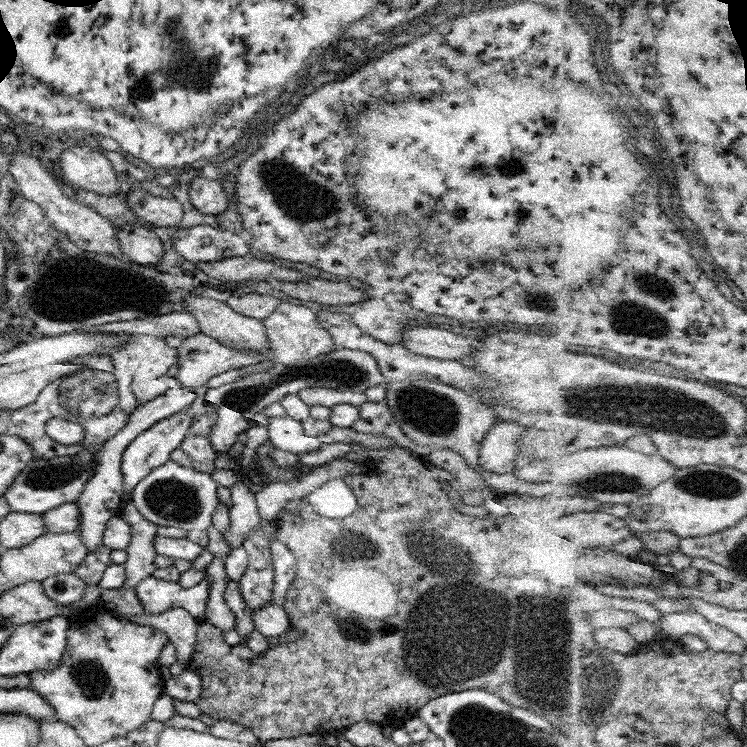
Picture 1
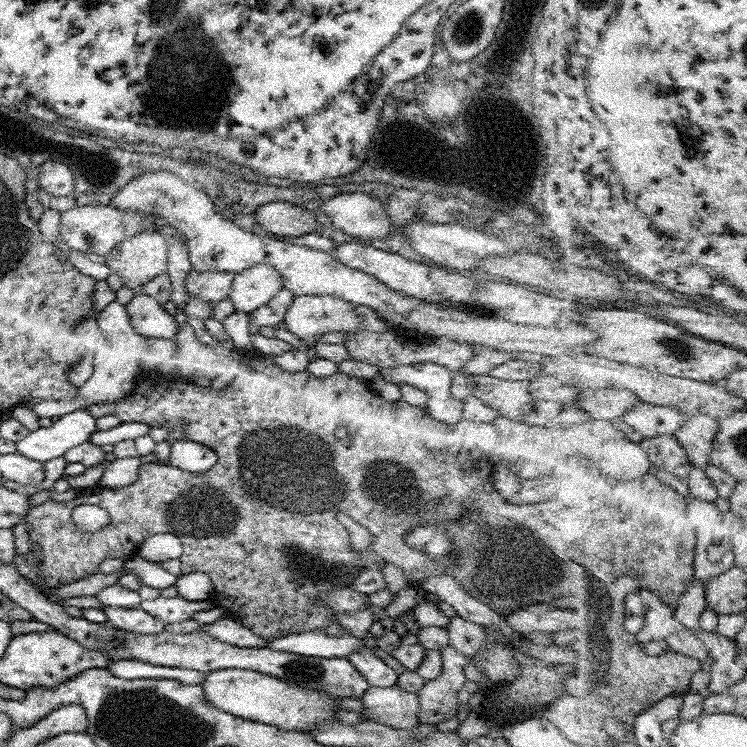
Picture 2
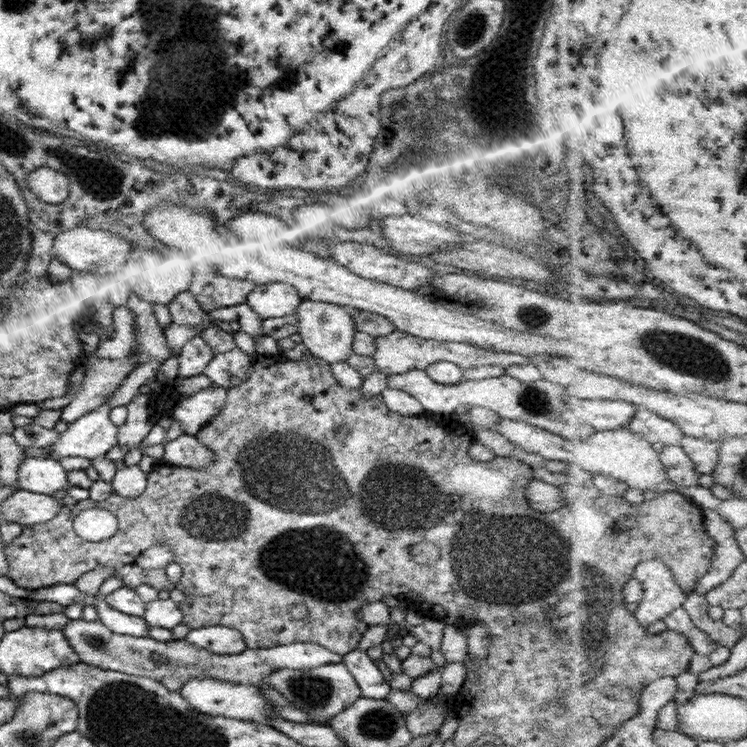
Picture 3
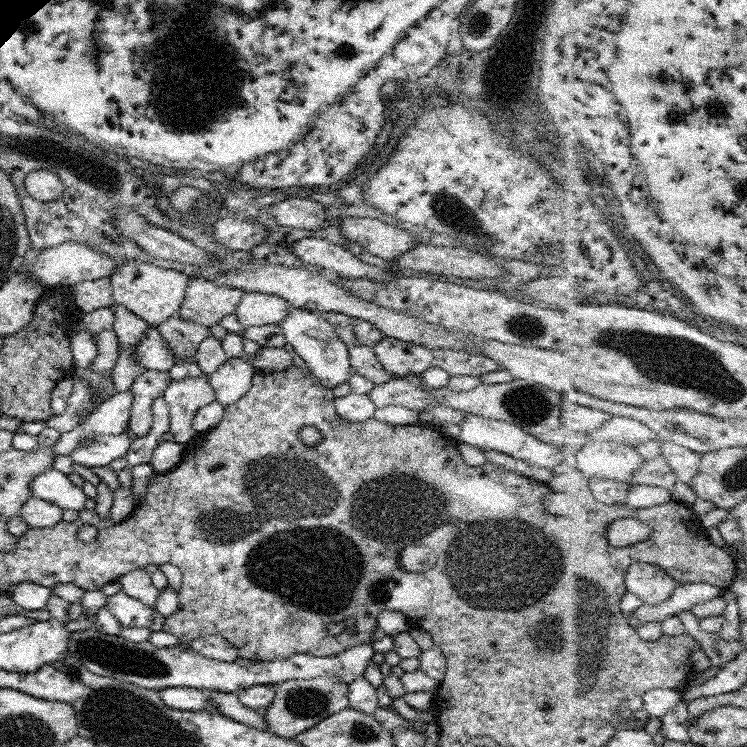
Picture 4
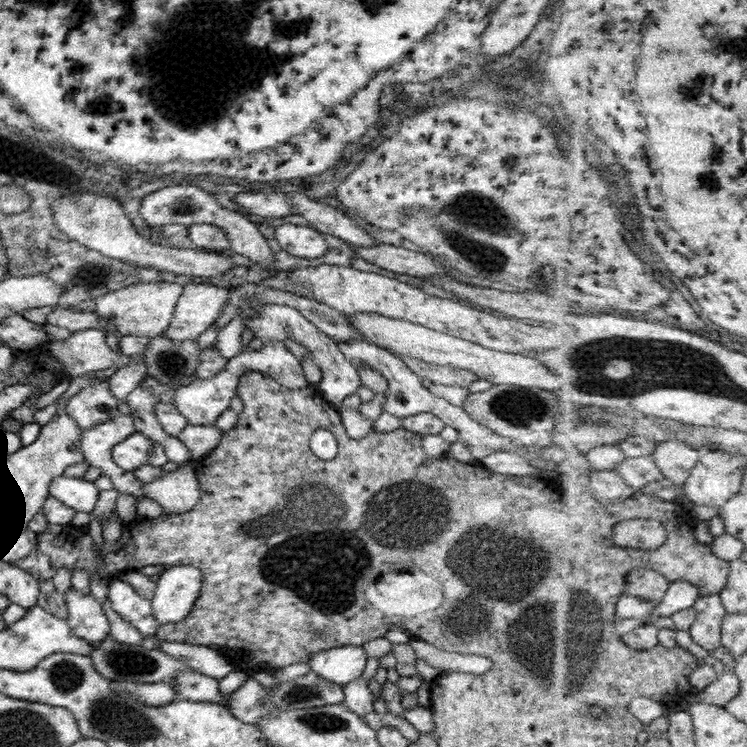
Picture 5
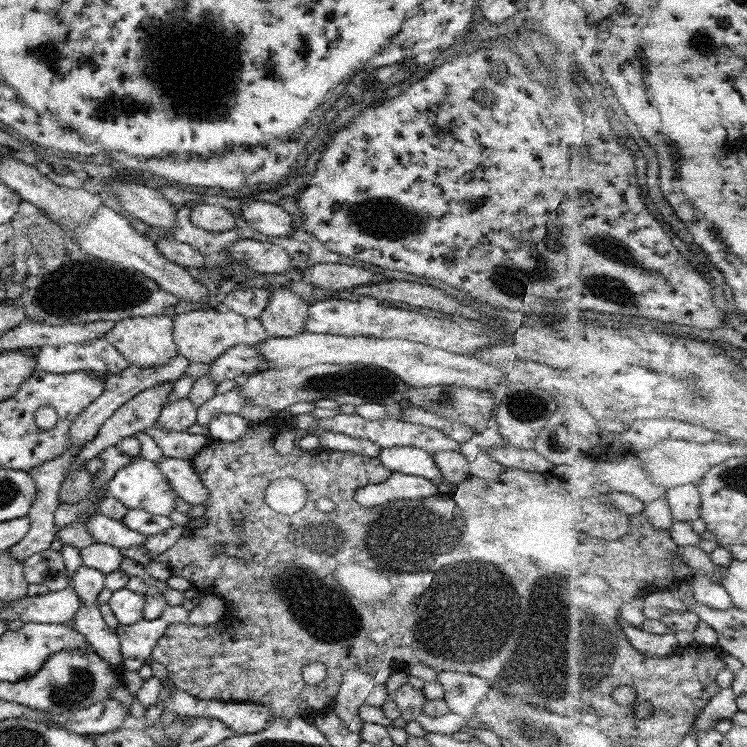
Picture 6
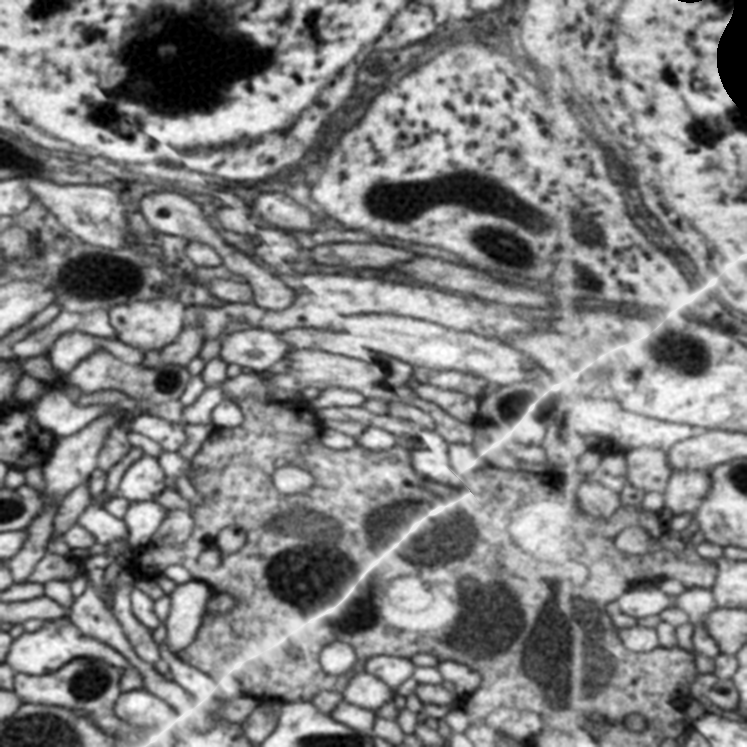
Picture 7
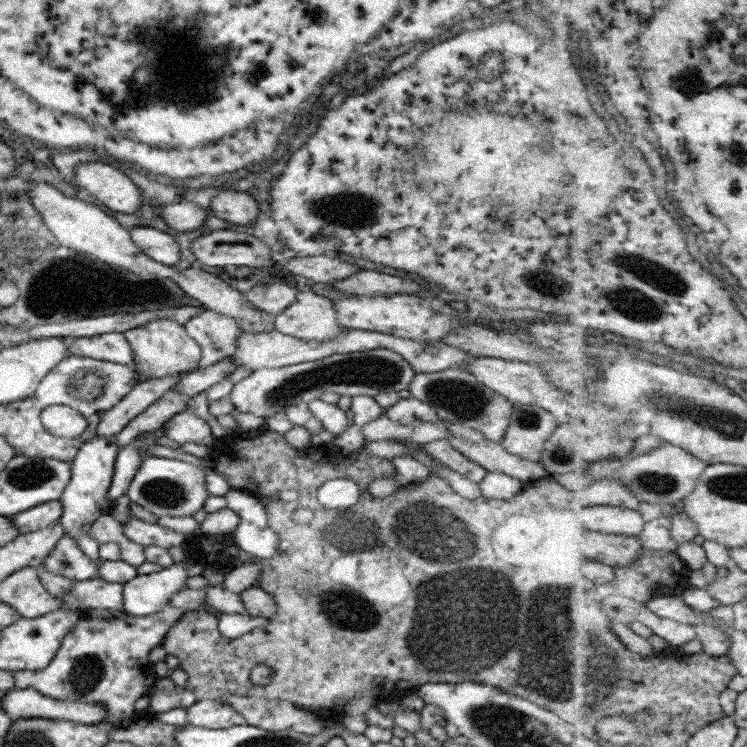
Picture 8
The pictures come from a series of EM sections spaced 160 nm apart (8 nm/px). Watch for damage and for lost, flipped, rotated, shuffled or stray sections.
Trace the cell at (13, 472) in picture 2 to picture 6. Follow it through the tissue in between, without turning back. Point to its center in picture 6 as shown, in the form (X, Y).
(105, 531)

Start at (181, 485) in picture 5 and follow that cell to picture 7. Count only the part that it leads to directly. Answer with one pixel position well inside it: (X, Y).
(177, 527)

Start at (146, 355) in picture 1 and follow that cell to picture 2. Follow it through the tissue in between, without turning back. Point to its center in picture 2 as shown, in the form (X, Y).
(136, 261)

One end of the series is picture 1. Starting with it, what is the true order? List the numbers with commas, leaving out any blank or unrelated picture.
1, 8, 6, 7, 5, 4, 3, 2

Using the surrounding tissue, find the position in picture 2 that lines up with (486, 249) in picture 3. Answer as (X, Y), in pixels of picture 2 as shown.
(482, 256)

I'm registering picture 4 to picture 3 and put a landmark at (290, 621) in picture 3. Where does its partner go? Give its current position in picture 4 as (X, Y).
(284, 623)

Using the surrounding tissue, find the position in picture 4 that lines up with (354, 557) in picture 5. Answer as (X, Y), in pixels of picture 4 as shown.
(344, 561)

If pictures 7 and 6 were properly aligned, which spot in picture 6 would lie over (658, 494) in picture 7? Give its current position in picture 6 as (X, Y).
(671, 493)

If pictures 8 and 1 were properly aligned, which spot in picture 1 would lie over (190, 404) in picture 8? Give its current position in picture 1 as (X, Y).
(189, 405)

